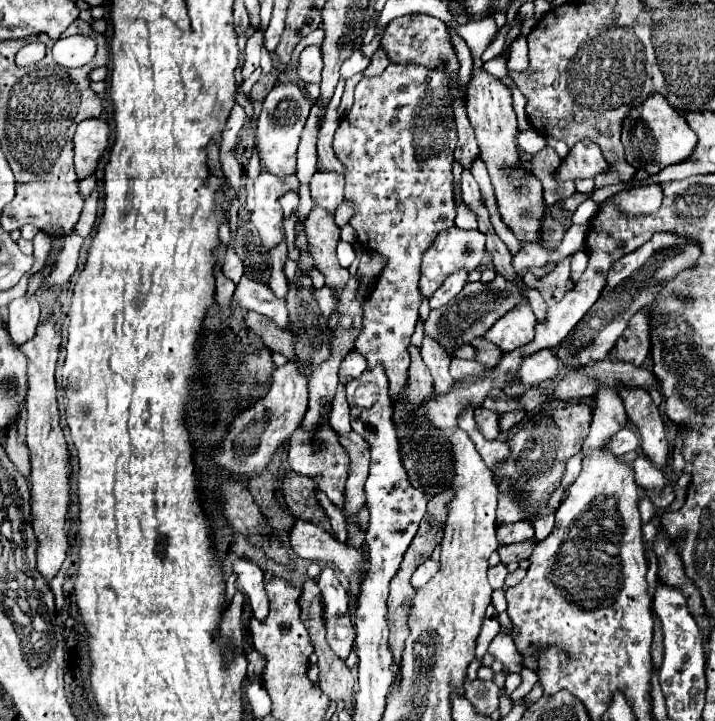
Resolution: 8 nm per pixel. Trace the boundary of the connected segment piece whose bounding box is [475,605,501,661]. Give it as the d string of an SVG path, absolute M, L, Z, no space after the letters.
M493 605L487 607L487 613L485 613L485 619L483 619L483 625L481 625L481 633L477 637L477 647L475 647L475 659L481 661L483 655L487 653L487 647L491 643L491 639L497 635L499 631L499 623L497 623L497 613L493 609Z

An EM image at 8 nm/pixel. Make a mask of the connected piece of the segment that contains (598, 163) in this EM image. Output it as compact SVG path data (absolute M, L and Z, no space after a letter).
M589 137L581 139L573 149L569 149L567 157L561 161L559 169L553 173L557 181L577 181L577 179L593 179L601 173L607 173L609 163L597 143Z

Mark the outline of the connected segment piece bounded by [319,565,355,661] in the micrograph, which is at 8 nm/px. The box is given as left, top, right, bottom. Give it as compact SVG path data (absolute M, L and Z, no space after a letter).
M325 565L319 575L319 589L325 605L327 619L327 641L331 651L343 661L351 653L355 631L349 617L349 595L347 589L339 583L335 569Z

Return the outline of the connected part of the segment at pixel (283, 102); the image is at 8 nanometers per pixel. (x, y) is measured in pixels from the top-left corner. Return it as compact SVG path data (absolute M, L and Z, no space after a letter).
M279 83L265 97L261 117L259 117L255 147L257 147L261 167L265 171L269 171L271 175L277 175L277 177L285 179L285 177L297 173L297 165L295 165L297 163L297 145L299 145L301 133L305 129L309 109L311 109L311 101L293 83Z

